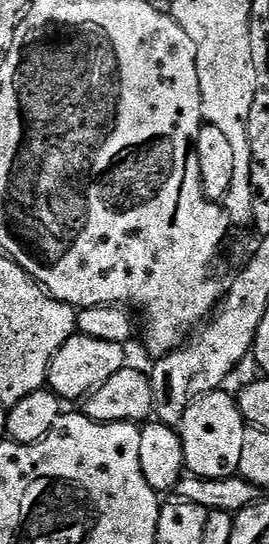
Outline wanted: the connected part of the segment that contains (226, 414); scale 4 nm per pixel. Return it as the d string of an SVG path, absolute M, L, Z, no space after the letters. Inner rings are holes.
M226 390L209 392L182 415L180 435L184 446L186 472L200 479L227 479L238 472L243 453L244 434L248 425L238 408L237 399Z

